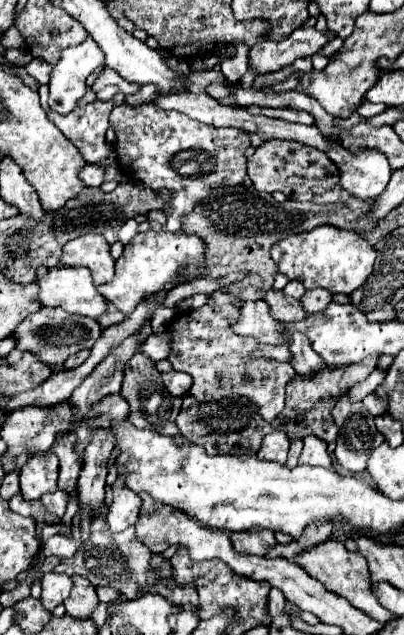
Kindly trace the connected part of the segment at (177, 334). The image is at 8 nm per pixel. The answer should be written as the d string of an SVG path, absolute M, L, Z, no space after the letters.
M202 306L196 310L182 312L174 318L174 328L170 328L170 354L168 362L178 372L192 376L190 394L198 402L220 402L222 398L244 396L256 404L258 414L272 422L284 408L284 386L296 376L292 366L276 366L276 360L252 358L256 350L254 338L238 336L232 330L240 318L236 306Z

